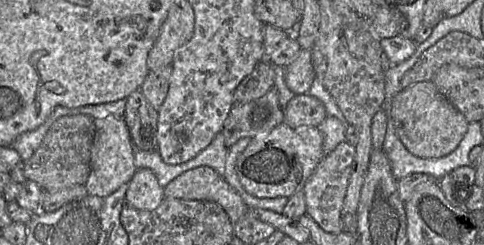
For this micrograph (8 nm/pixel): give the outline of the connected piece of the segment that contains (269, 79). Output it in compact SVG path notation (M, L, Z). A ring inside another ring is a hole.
M269 60L258 62L234 91L234 104L246 103L265 95L274 86L274 71Z

